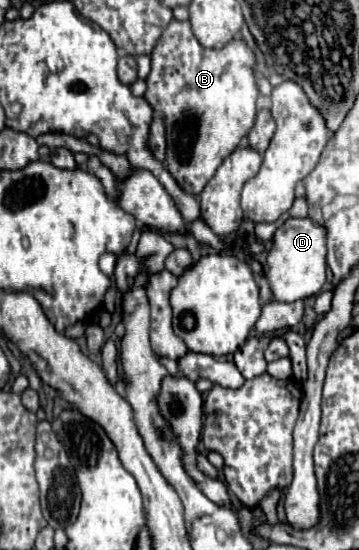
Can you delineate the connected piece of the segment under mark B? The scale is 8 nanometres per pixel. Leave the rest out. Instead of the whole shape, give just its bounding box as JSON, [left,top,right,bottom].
[145,19,259,195]

